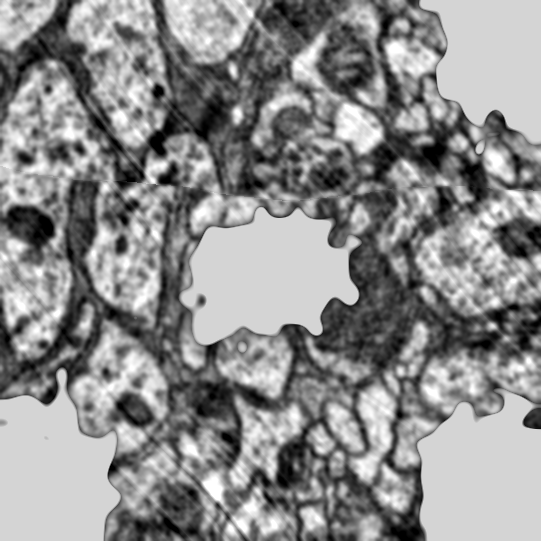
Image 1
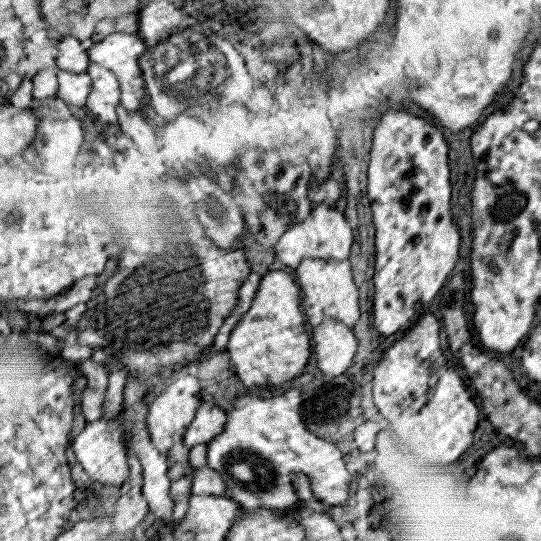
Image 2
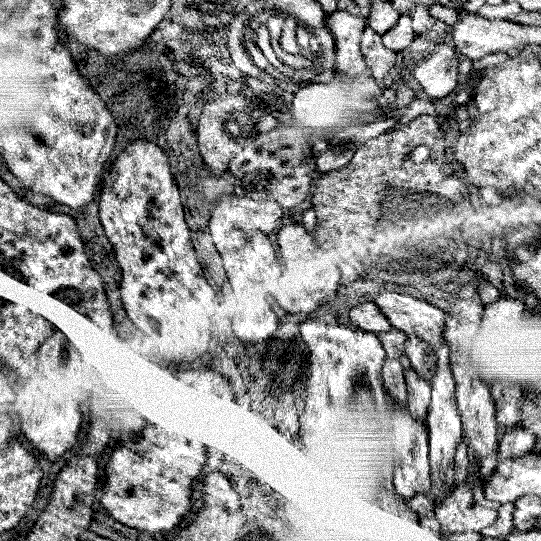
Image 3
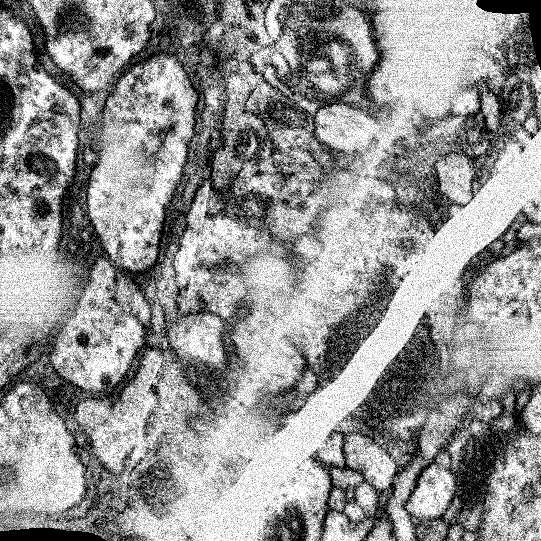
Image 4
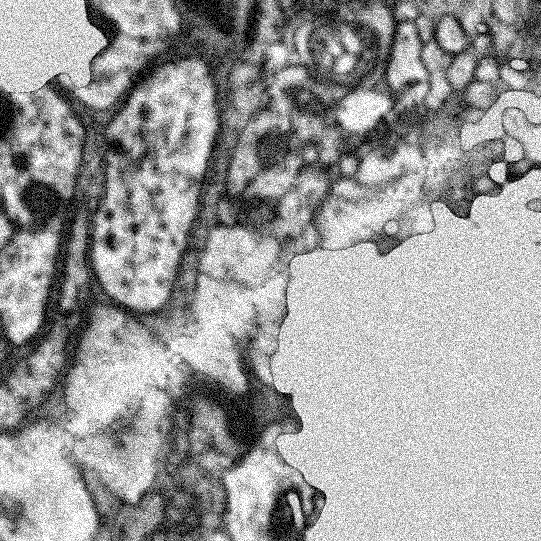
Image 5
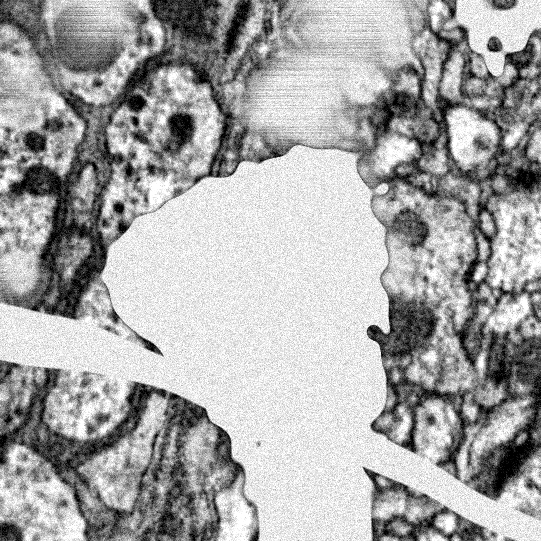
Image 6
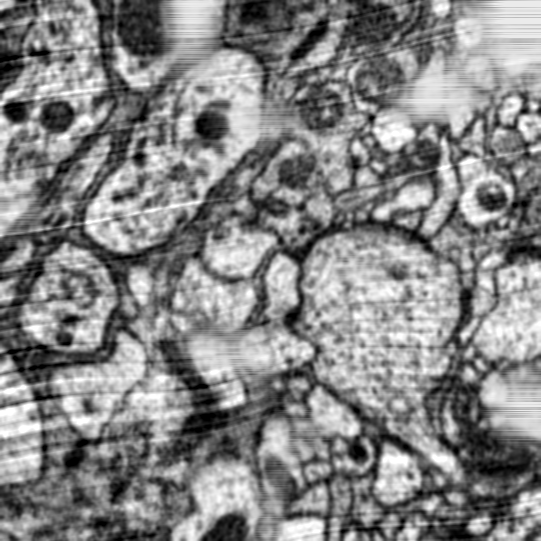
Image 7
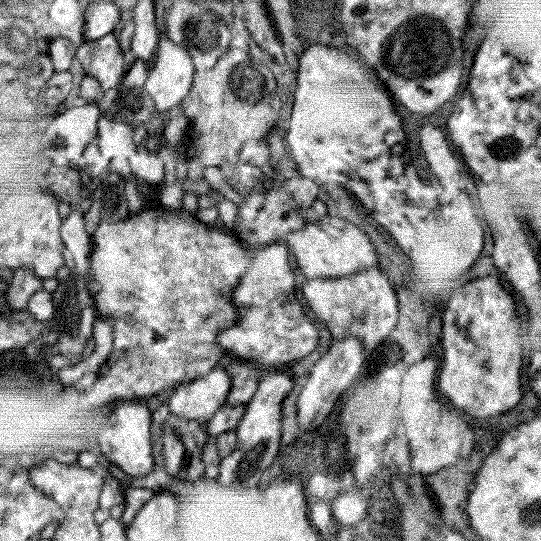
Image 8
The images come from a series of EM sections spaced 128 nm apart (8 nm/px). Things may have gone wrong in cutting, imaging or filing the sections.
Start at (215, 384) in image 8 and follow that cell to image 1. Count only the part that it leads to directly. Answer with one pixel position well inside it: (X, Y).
(340, 423)

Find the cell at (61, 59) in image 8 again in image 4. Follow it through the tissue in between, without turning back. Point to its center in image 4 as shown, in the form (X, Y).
(465, 101)

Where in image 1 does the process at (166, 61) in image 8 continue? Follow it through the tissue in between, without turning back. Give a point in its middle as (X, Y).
(359, 127)

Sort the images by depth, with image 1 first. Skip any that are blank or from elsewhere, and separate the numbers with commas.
1, 2, 3, 4, 5, 6, 7, 8

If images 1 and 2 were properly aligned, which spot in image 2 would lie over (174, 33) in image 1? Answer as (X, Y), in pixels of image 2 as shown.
(382, 28)

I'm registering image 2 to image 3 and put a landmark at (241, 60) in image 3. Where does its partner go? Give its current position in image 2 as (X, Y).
(242, 78)

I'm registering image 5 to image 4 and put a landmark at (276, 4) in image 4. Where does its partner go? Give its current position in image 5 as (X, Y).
(307, 32)

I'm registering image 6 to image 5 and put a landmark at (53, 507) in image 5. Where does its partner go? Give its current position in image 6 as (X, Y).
(53, 539)

